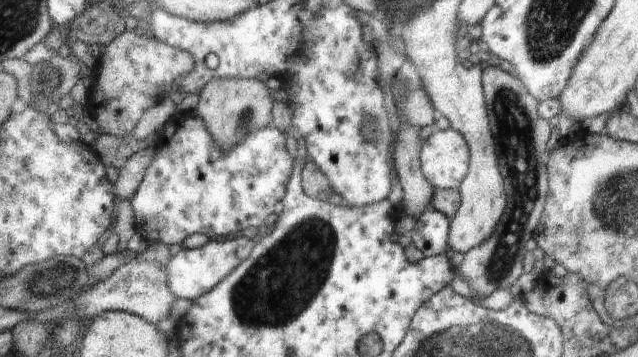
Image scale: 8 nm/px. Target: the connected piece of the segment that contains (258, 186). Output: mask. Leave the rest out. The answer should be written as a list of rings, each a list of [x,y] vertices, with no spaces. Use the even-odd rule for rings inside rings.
[[[197,113],[178,114],[159,133],[155,144],[156,158],[148,169],[144,182],[132,199],[140,232],[151,243],[182,244],[193,234],[225,237],[247,227],[261,227],[273,213],[277,199],[281,201],[292,177],[294,161],[285,149],[285,136],[275,125],[253,130],[232,150],[223,149],[209,133],[207,122]]]

